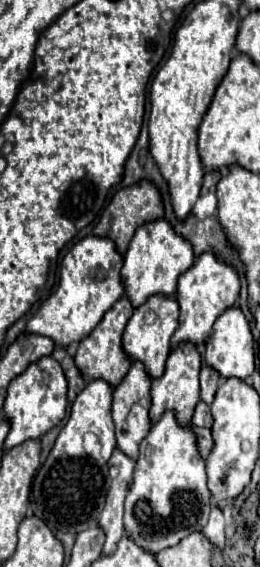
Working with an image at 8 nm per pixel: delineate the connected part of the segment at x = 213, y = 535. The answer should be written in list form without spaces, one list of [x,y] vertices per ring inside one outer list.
[[[211,508],[211,518],[207,522],[207,526],[201,530],[203,536],[207,536],[207,540],[213,544],[213,548],[223,550],[225,548],[225,520],[223,520],[223,512],[219,508]]]

